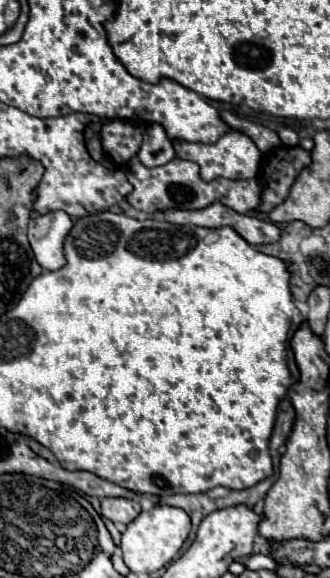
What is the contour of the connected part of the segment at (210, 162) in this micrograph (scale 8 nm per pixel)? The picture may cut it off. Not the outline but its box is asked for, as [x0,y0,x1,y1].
[174,132,262,182]

